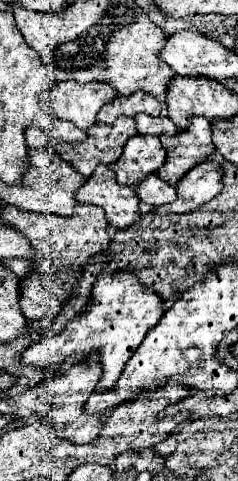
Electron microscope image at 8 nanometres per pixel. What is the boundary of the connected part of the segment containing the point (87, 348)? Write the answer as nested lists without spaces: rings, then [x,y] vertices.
[[[121,270],[117,274],[101,274],[97,276],[97,282],[93,284],[93,294],[91,294],[91,304],[85,312],[79,312],[69,324],[63,328],[61,334],[45,338],[41,342],[35,342],[23,352],[23,364],[31,366],[45,366],[45,368],[55,368],[61,366],[69,368],[75,362],[83,362],[93,348],[99,350],[101,354],[101,366],[103,366],[103,376],[99,380],[101,390],[113,388],[117,378],[121,376],[123,366],[127,360],[133,356],[145,334],[157,326],[165,312],[163,298],[149,286],[141,284],[131,270]]]

